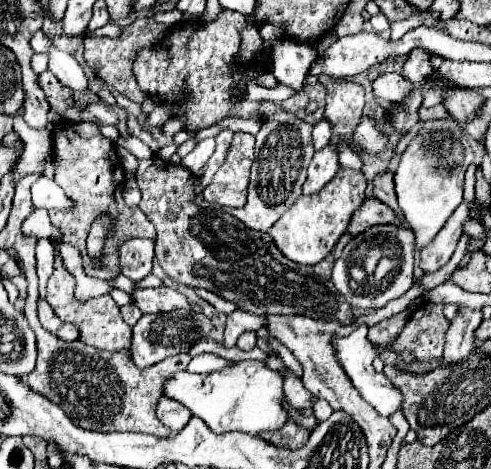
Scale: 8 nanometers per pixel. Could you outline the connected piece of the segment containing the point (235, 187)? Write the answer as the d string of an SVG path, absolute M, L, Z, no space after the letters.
M235 133L231 149L221 169L213 175L207 189L203 189L203 199L217 205L241 207L245 205L245 193L249 185L249 169L253 163L255 137L249 133Z

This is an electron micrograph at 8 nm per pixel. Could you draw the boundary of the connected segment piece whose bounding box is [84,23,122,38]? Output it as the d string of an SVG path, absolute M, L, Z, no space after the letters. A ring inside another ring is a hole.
M109 23L102 28L99 28L93 32L88 32L85 37L101 37L107 36L110 38L118 38L122 33L122 27Z

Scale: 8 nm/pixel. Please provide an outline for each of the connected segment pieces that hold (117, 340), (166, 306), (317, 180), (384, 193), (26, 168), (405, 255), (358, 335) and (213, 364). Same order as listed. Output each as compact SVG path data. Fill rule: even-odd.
M55 257L55 271L47 285L47 303L53 307L55 315L61 317L63 323L73 323L79 329L79 341L83 341L85 345L93 345L97 349L107 349L107 351L129 349L131 327L121 319L119 307L111 299L111 295L103 295L103 297L95 297L93 301L79 303L73 295L73 289L75 289L75 277L63 267L61 257Z
M155 287L155 289L137 289L133 295L133 303L143 313L169 313L173 309L191 311L187 297L171 287Z
M329 145L323 151L317 151L307 169L307 181L303 185L305 195L319 193L339 171L339 157L337 151Z
M387 169L385 173L377 175L373 179L373 193L379 201L383 201L387 207L391 207L395 213L401 213L399 205L397 205L397 197L393 193L393 173Z
M23 115L13 117L13 131L25 143L23 155L15 169L15 183L27 175L43 173L45 163L51 159L51 129L33 129L25 123Z
M375 225L373 229L367 229L365 233L353 237L353 241L345 247L345 253L335 261L333 285L347 299L347 303L355 309L381 309L381 307L385 307L389 301L401 297L413 285L413 243L415 243L415 237L407 229L397 229L391 225ZM373 245L387 245L385 257L379 259L375 271L371 275L367 275L363 283L351 281L349 269L353 265L363 265L363 255Z
M361 325L359 329L355 329L351 335L341 337L335 341L335 351L337 351L337 359L341 361L345 373L349 375L353 387L361 393L361 397L381 415L381 417L391 417L395 411L401 411L401 391L395 389L395 385L383 375L383 373L375 373L373 369L373 359L377 357L375 353L375 345L367 339L367 327Z
M203 353L203 355L197 355L197 357L191 359L191 363L187 365L187 371L191 371L191 373L209 373L209 371L217 371L217 369L227 367L229 363L231 361L225 361L219 355Z

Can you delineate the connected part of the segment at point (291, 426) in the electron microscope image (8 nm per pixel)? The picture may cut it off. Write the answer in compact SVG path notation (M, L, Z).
M287 421L279 431L269 431L269 433L259 433L259 437L263 441L269 441L277 447L285 447L285 449L299 449L301 445L305 445L309 431L301 425L297 425L295 421Z

